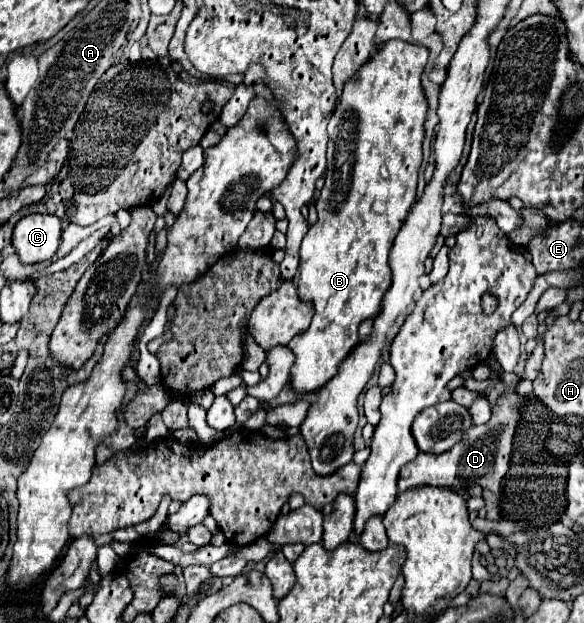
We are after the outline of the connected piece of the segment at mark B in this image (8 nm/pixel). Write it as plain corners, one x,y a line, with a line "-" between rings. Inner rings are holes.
388,41
376,51
358,81
350,81
342,91
342,97
328,123
328,169
326,185
316,201
318,221
308,229
300,247
300,277
298,293
302,301
314,303
314,317
306,331
298,333
290,341
290,349
296,355
292,365
292,387
296,391
316,391
330,381
344,357
356,347
358,325
364,319
376,317
380,301
390,287
392,275
388,267
388,251
406,221
410,205
416,201
416,179
422,163
424,123
428,115
428,101
422,87
422,71
426,67
430,49
412,45
408,41

